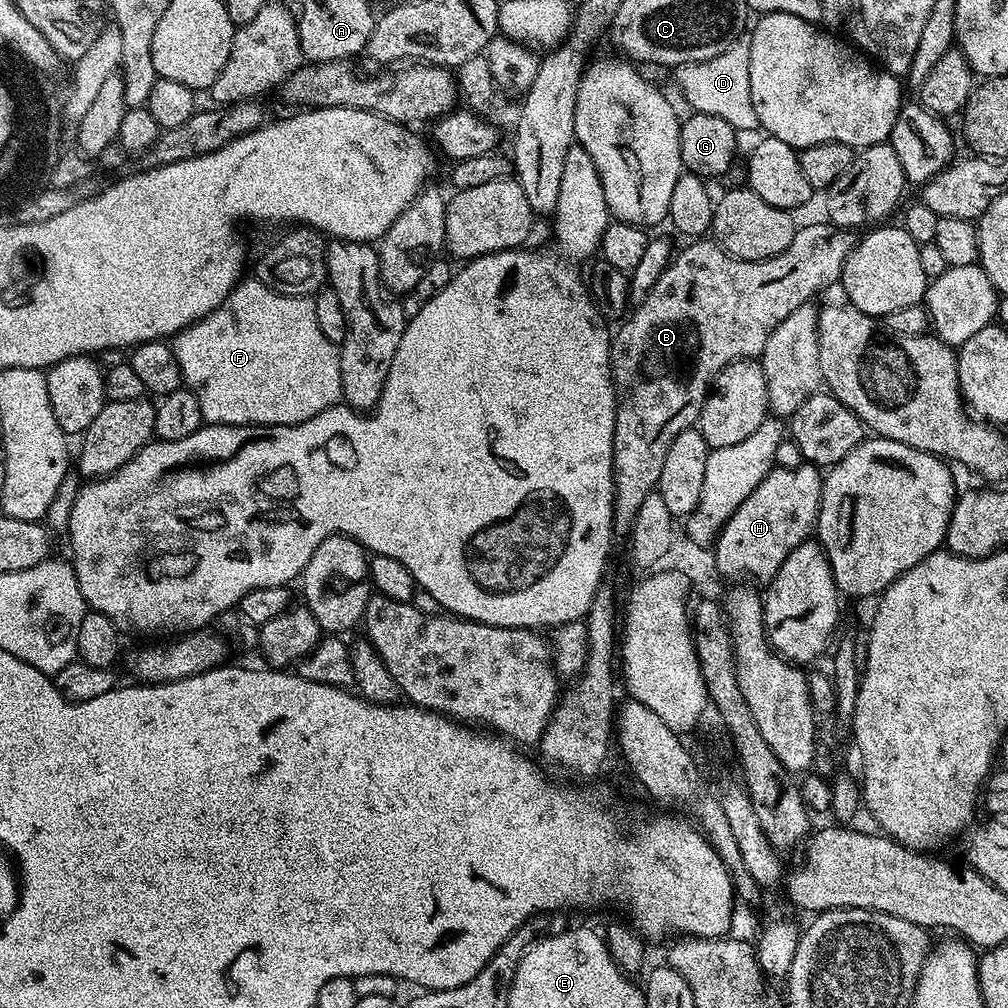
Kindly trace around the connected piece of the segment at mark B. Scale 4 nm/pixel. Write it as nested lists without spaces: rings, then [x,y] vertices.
[[[831,222],[823,223],[808,224],[805,228],[804,225],[797,227],[794,242],[790,242],[790,246],[786,246],[786,250],[782,250],[782,254],[765,260],[739,260],[708,238],[696,238],[685,243],[688,245],[681,252],[679,249],[673,255],[662,278],[658,278],[658,282],[654,282],[652,289],[639,301],[640,305],[637,306],[636,313],[634,313],[634,308],[631,315],[617,327],[621,328],[617,332],[615,329],[614,335],[611,337],[612,385],[616,387],[616,425],[614,426],[614,446],[612,447],[612,482],[614,485],[612,530],[617,537],[627,537],[631,533],[632,523],[638,518],[638,510],[642,510],[642,502],[646,502],[646,498],[650,498],[650,494],[659,489],[662,478],[662,462],[666,462],[666,450],[670,450],[670,442],[674,442],[674,438],[678,438],[678,434],[682,434],[699,421],[700,411],[716,382],[717,374],[736,360],[750,360],[759,357],[763,347],[766,346],[766,340],[784,318],[789,317],[798,306],[811,301],[815,292],[820,292],[823,288],[830,287],[832,283],[835,285],[839,281],[846,258],[852,253],[854,247],[854,236],[851,231],[838,228]]]

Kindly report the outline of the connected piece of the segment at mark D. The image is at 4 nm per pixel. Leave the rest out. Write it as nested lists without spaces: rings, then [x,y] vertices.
[[[739,40],[722,54],[702,63],[681,65],[675,72],[678,86],[693,111],[714,114],[734,126],[738,132],[760,128],[758,114],[750,97],[750,52],[749,43]]]

